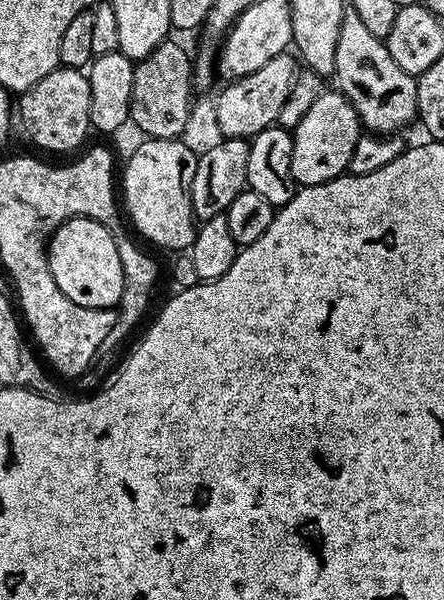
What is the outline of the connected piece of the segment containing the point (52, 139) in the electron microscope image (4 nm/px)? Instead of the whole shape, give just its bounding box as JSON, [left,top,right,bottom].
[17,67,91,152]

